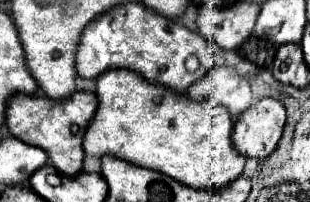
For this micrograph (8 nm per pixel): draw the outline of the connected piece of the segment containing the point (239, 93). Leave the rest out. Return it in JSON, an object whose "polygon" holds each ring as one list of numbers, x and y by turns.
{"polygon":[[214,67,206,77,190,87,188,97,194,101,220,103,230,113,232,123,236,123,236,119,254,103,248,81,226,67]]}

